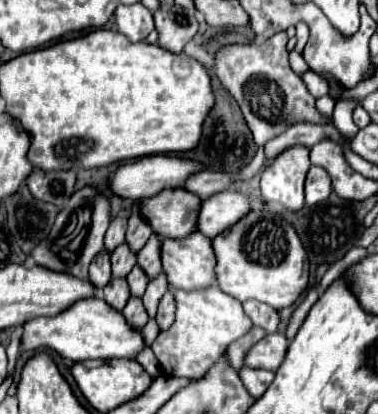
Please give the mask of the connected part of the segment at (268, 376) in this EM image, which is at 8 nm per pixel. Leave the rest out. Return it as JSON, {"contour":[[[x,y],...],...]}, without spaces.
{"contour":[[[242,368],[240,370],[240,378],[246,386],[246,390],[254,396],[254,398],[260,398],[266,388],[272,384],[274,380],[274,374],[270,370],[256,370],[256,368]]]}

